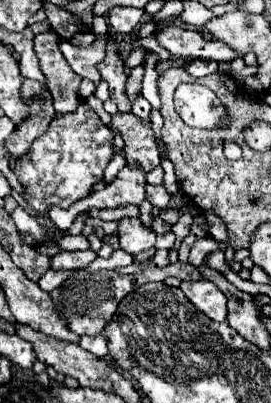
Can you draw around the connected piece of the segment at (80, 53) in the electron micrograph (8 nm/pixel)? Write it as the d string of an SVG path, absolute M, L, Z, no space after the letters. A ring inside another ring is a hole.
M94 16L92 30L95 30L97 37L90 47L76 47L68 41L60 40L59 49L74 72L98 83L100 73L96 65L100 65L106 57L107 23L103 16Z

